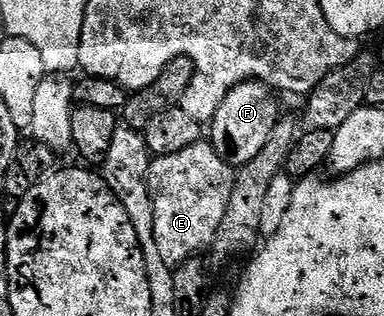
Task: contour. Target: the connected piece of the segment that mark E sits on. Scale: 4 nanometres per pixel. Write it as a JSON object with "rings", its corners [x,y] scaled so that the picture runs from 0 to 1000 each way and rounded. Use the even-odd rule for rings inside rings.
{"rings":[[[534,440],[451,491],[411,497],[391,519],[383,576],[398,687],[393,741],[432,842],[461,845],[510,816],[521,788],[542,791],[552,778],[602,630],[609,557],[609,525],[589,516]],[[529,585],[549,585],[539,611]]]}

